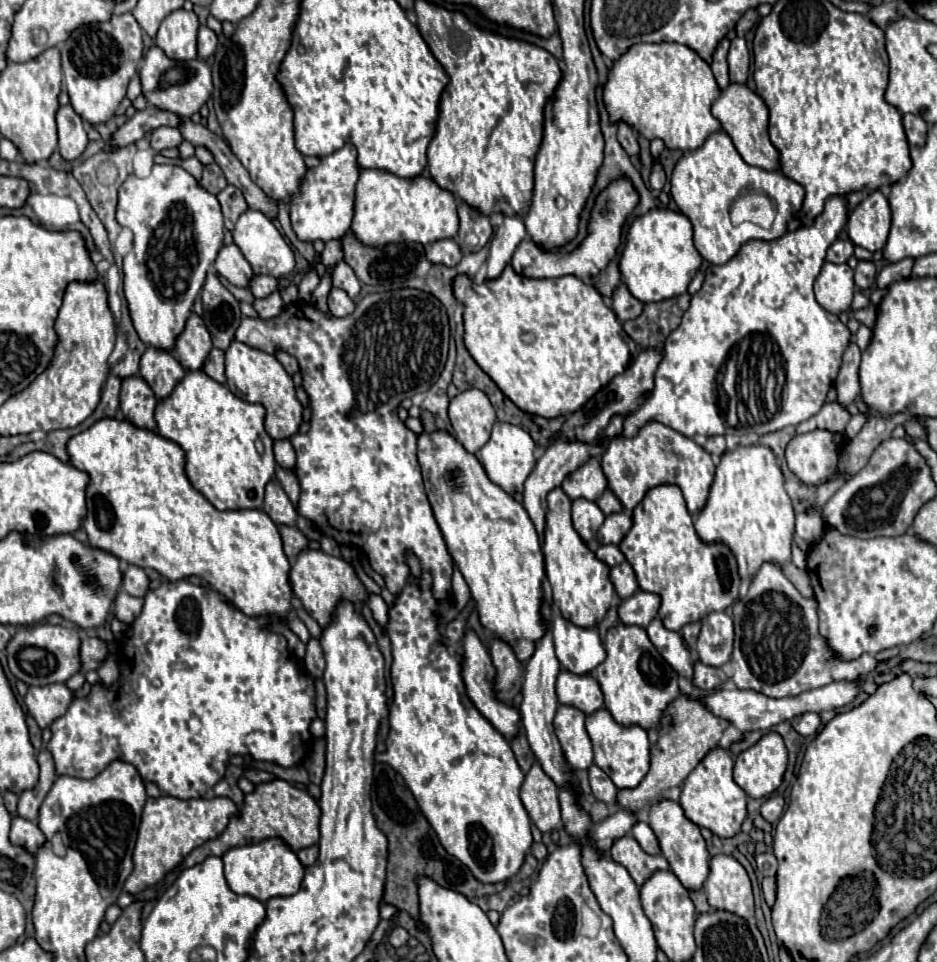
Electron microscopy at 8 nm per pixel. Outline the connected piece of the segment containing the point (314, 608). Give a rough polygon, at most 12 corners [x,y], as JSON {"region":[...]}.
{"region":[[301,550],[289,570],[293,594],[321,628],[339,600],[367,600],[343,558]]}

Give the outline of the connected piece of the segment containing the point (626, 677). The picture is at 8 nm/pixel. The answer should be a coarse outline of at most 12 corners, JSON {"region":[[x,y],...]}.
{"region":[[619,624],[593,670],[623,726],[657,726],[681,694],[645,628]]}

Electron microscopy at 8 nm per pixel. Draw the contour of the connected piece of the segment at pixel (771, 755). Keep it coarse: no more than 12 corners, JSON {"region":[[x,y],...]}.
{"region":[[777,732],[743,750],[735,782],[751,796],[773,794],[788,751]]}

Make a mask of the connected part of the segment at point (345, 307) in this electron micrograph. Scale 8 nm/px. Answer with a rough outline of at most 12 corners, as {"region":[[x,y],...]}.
{"region":[[331,288],[327,304],[337,318],[355,310],[341,288]]}

